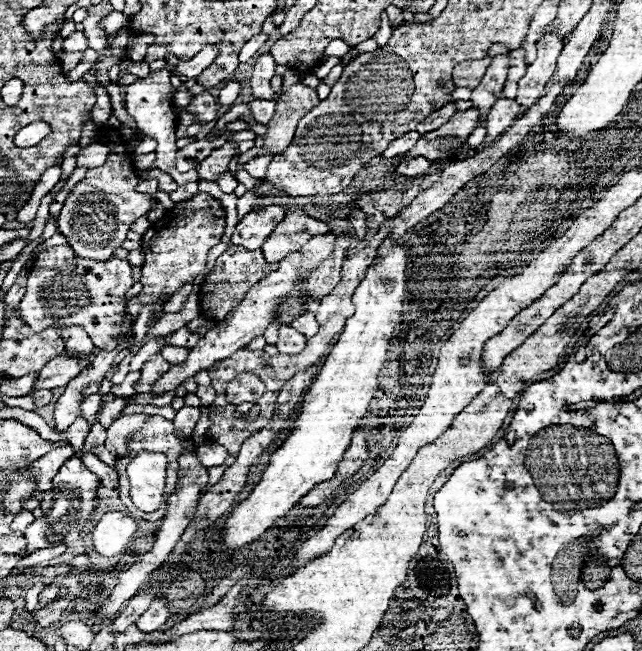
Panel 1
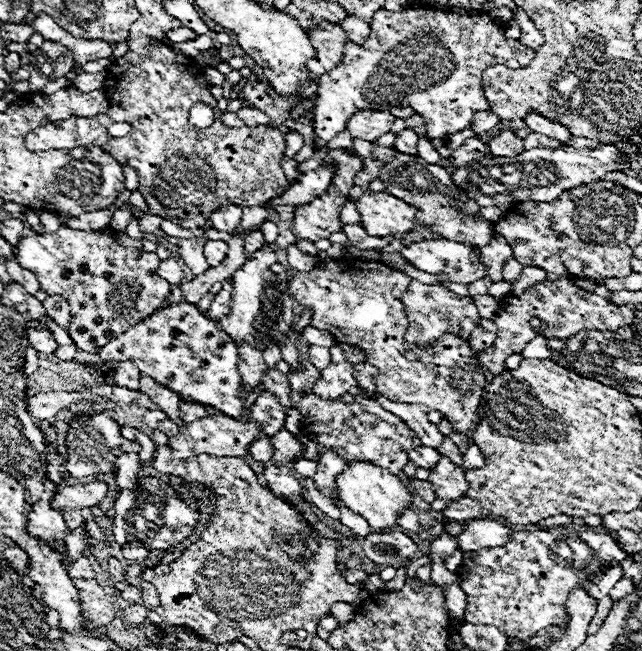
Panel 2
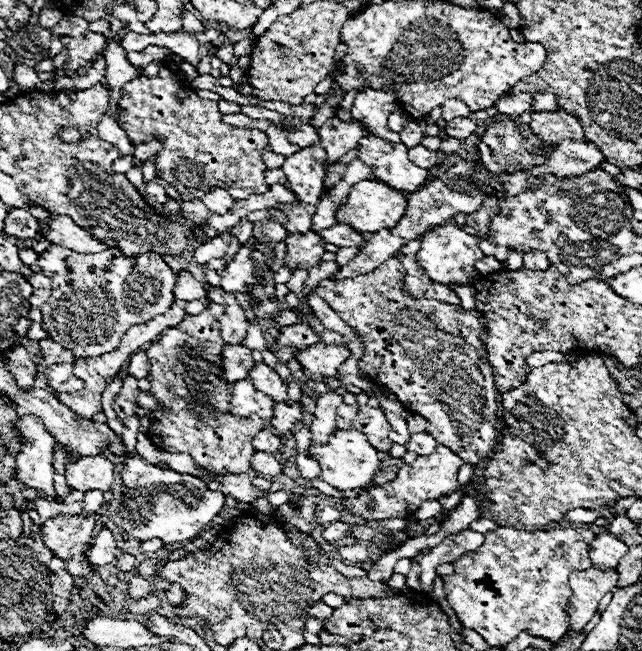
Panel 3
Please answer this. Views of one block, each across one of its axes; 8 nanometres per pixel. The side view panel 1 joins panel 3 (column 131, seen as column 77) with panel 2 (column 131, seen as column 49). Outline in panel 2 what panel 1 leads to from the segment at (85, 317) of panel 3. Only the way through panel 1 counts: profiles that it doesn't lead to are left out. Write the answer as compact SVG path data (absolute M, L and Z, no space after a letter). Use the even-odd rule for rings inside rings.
M60 228L54 234L30 234L22 236L14 246L16 262L34 272L40 290L48 296L62 296L70 304L71 320L69 336L80 350L92 352L108 344L112 338L124 334L136 322L144 320L148 314L156 312L170 294L170 284L156 274L158 256L150 252L140 252L136 248L122 248L108 230L102 232L82 232L72 228Z

